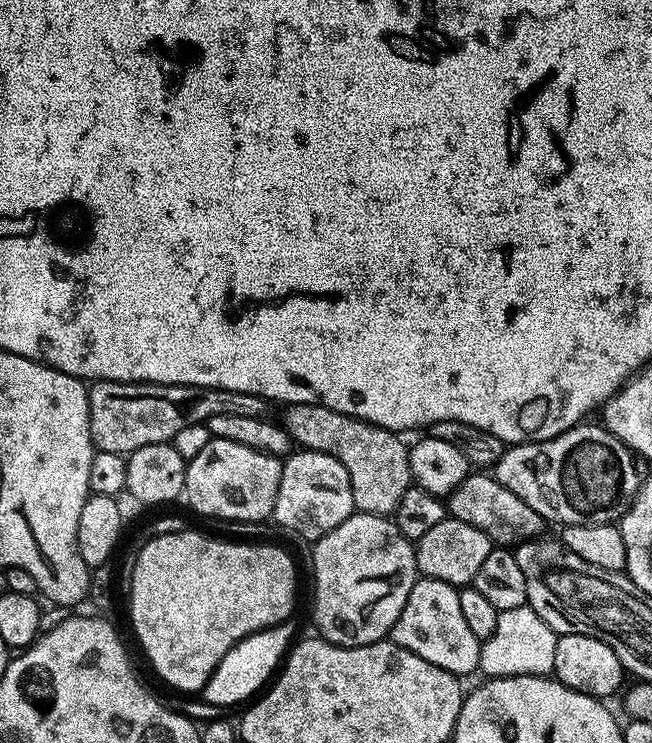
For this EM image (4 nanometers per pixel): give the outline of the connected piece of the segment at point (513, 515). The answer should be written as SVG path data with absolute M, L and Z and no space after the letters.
M467 475L447 497L446 508L455 519L470 526L478 526L500 546L512 546L533 537L540 529L540 512L526 506L518 494L497 482L495 475Z

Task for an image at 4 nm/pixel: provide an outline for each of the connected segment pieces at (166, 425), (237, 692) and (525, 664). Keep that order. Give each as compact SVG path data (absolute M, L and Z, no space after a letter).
M97 380L88 388L90 406L90 430L92 443L99 451L129 454L142 446L175 441L175 436L184 428L184 420L192 424L196 420L196 399L202 396L201 389L182 384L123 384L117 380Z
M287 620L273 628L255 632L231 647L202 690L202 696L205 696L207 702L216 706L230 706L244 701L254 693L257 695L271 681L297 635L293 622Z
M530 607L500 613L491 638L485 641L480 654L480 668L488 678L497 676L547 676L554 666L554 650L558 637Z

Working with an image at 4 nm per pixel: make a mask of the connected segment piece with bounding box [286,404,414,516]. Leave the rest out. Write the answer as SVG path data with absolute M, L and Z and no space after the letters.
M294 404L287 409L286 431L301 449L309 452L328 452L342 462L356 495L355 511L369 512L375 516L395 513L408 488L413 487L412 462L409 449L399 435L357 420L318 404Z

